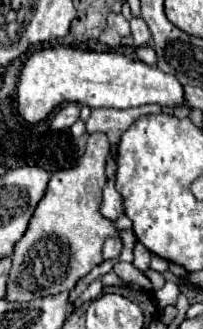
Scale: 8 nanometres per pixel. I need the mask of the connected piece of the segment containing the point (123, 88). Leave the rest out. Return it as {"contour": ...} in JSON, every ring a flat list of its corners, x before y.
{"contour":[[49,47,35,51,21,69,17,94,18,112,31,125,41,123,57,105,65,101,113,109,139,107,145,103,173,107,185,101,181,83,157,67,133,61,121,53,95,53,73,47]]}

